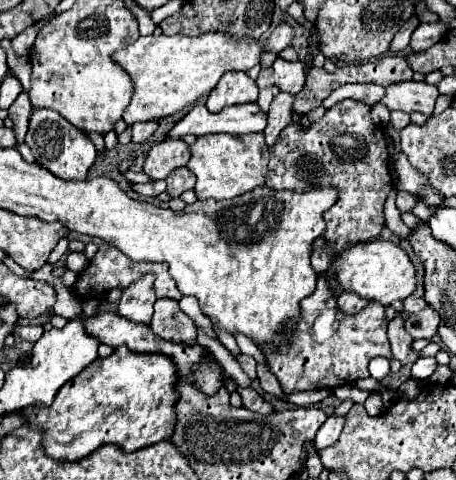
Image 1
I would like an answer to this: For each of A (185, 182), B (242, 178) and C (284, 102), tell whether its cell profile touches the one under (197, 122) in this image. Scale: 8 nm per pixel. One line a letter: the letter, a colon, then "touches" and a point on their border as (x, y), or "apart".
A: apart
B: touches (229, 134)
C: touches (266, 123)

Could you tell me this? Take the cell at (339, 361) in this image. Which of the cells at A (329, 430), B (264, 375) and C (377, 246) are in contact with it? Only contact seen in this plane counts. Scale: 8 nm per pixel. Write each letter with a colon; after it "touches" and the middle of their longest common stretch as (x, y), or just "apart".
A: apart
B: touches (276, 378)
C: touches (378, 302)

